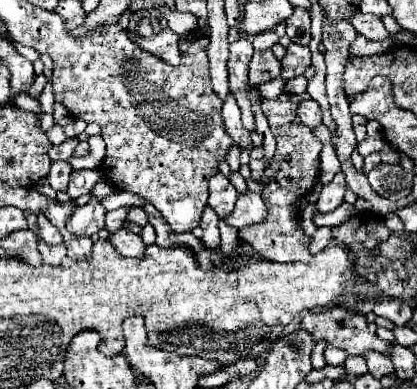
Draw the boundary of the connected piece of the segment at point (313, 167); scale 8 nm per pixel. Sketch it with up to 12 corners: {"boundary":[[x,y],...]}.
{"boundary":[[289,93],[263,99],[277,139],[251,159],[269,209],[239,229],[263,259],[309,261],[311,237],[295,201],[319,179],[315,133]]}

